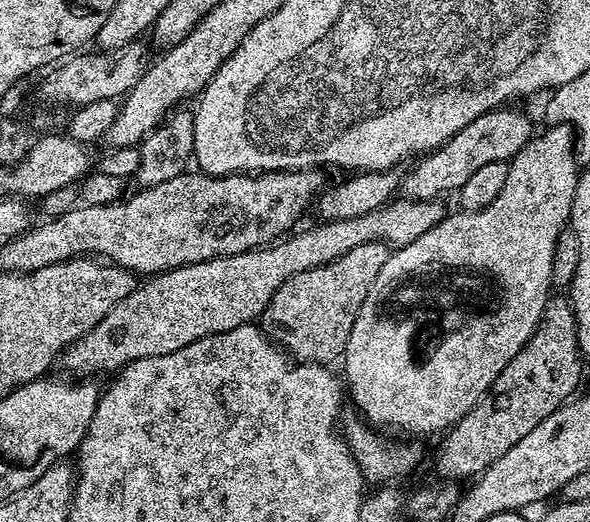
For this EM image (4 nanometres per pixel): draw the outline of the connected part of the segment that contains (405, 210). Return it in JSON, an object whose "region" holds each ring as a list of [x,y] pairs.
{"region":[[[396,197],[364,216],[350,217],[348,220],[320,221],[317,222],[317,227],[308,227],[305,231],[297,230],[269,246],[257,247],[255,251],[244,251],[240,255],[176,267],[172,271],[162,271],[159,275],[145,278],[125,299],[118,301],[118,305],[114,305],[114,309],[110,309],[110,313],[106,313],[106,317],[102,317],[102,321],[98,321],[98,325],[90,329],[90,333],[78,337],[76,343],[64,349],[58,360],[59,366],[64,366],[69,371],[67,374],[72,377],[96,377],[92,375],[100,375],[103,371],[115,373],[126,364],[142,357],[162,357],[166,353],[174,353],[174,349],[186,349],[186,345],[207,335],[226,333],[230,329],[238,329],[238,325],[243,323],[255,324],[266,309],[270,297],[274,297],[276,290],[287,279],[294,277],[294,273],[326,265],[350,253],[350,249],[358,249],[358,245],[386,243],[392,249],[410,245],[410,241],[418,241],[422,233],[434,229],[434,225],[443,221],[446,208],[442,204],[440,199]]]}

